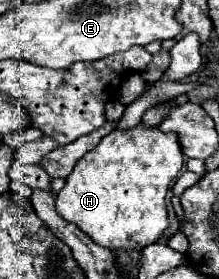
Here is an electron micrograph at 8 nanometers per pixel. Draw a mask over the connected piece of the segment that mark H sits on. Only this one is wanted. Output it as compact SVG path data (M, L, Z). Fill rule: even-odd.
M142 123L130 131L112 131L100 145L86 153L66 177L66 185L56 193L56 211L68 223L74 223L82 233L86 233L94 243L116 251L142 249L156 243L168 229L166 213L166 193L172 181L176 181L180 169L184 167L184 155L178 137L172 133L162 133L158 127L144 127Z

